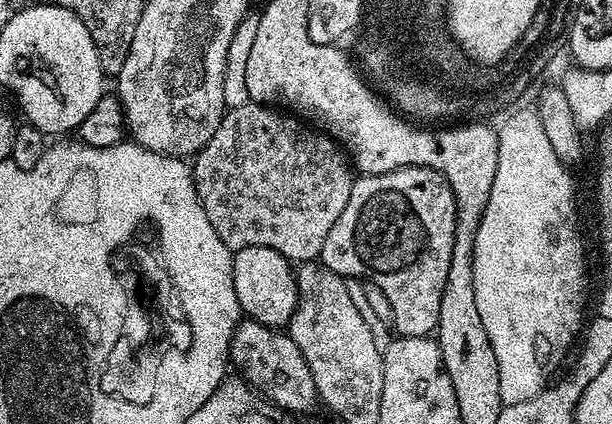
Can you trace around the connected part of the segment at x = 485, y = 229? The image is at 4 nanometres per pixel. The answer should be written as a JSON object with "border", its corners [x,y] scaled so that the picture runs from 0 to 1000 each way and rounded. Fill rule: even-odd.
{"border":[[[877,262],[846,264],[814,314],[814,389],[810,425],[804,429],[804,458],[797,458],[797,486],[788,498],[788,521],[778,542],[775,573],[775,682],[778,684],[778,731],[784,731],[784,759],[791,759],[791,778],[797,778],[797,807],[804,807],[804,825],[810,835],[810,863],[817,873],[817,939],[822,955],[856,948],[863,939],[876,939],[886,917],[900,903],[905,875],[918,847],[926,847],[925,811],[935,807],[953,781],[951,733],[958,726],[958,585],[954,571],[938,571],[944,547],[925,533],[925,422],[935,413],[933,399],[908,373],[908,354],[895,337],[895,316],[889,316],[889,297],[882,297]]]}

